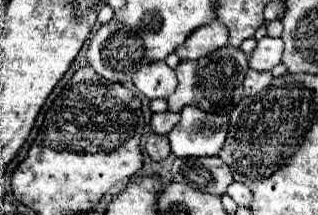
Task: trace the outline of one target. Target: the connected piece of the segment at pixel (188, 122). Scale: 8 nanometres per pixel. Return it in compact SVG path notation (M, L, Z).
M196 106L184 108L180 116L180 122L168 134L170 148L178 158L214 156L220 152L228 132L228 116L210 114Z

